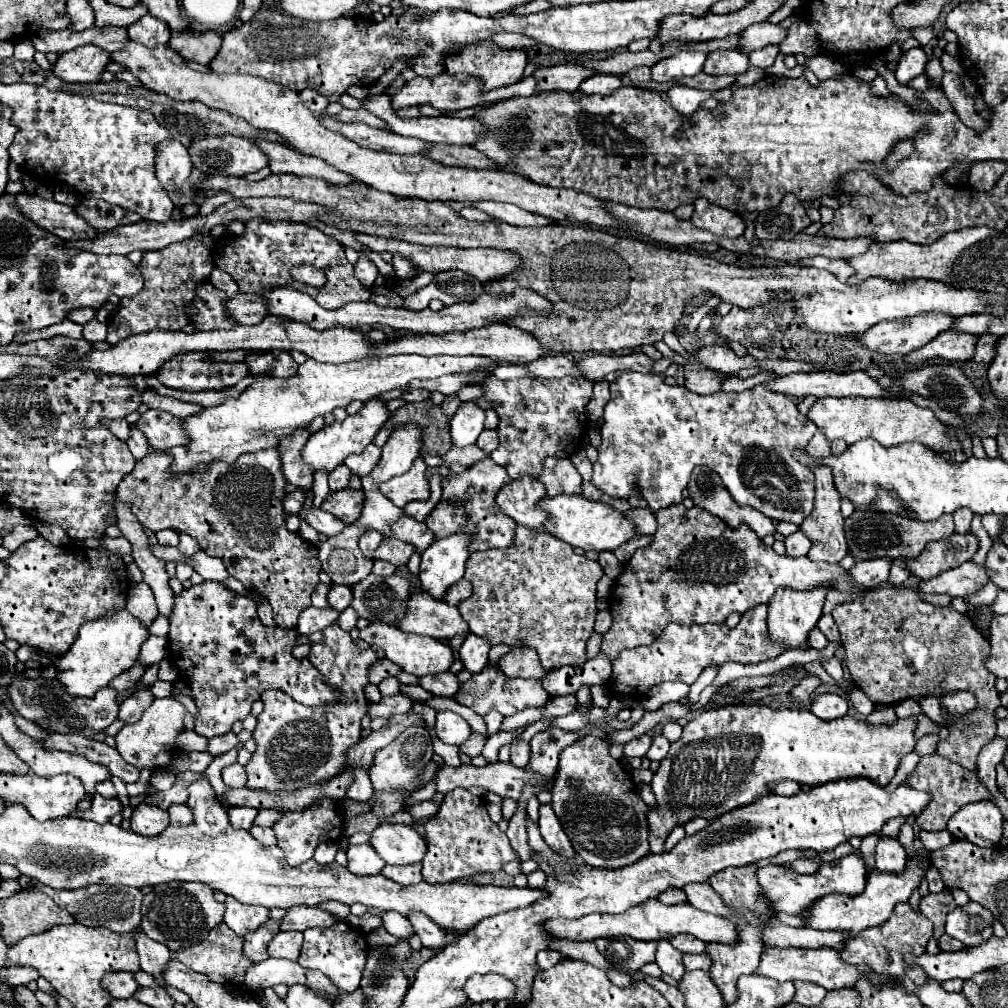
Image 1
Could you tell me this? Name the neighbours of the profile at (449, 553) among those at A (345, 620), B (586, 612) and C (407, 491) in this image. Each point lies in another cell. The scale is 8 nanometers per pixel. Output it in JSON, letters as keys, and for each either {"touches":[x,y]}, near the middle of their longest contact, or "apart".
{"A":"apart","B":{"touches":[464,565]},"C":"apart"}

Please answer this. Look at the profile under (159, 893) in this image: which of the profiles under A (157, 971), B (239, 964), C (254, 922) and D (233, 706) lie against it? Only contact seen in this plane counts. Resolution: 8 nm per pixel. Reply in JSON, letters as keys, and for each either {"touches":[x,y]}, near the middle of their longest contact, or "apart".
{"A":{"touches":[156,941]},"B":{"touches":[199,941]},"C":{"touches":[224,911]},"D":"apart"}

